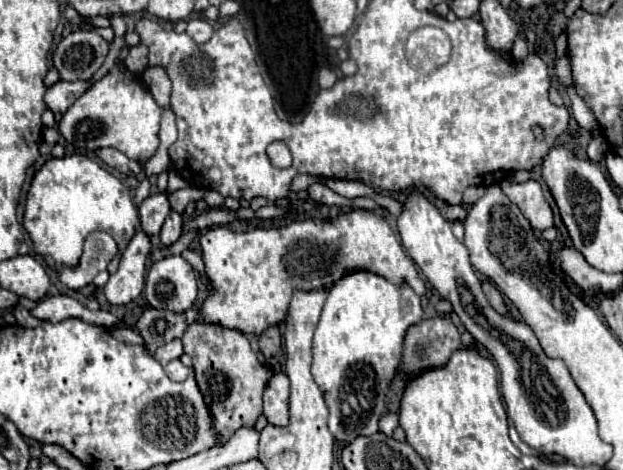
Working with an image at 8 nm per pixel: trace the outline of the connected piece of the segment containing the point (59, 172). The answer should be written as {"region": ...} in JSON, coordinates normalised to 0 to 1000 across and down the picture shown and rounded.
{"region":[[[116,328],[77,338],[55,372],[39,440],[39,487],[48,496],[55,534],[71,547],[83,572],[122,564],[132,543],[135,509],[148,491],[170,491],[199,534],[225,483],[222,445],[209,423],[209,406],[189,377],[173,368],[141,332]]]}

